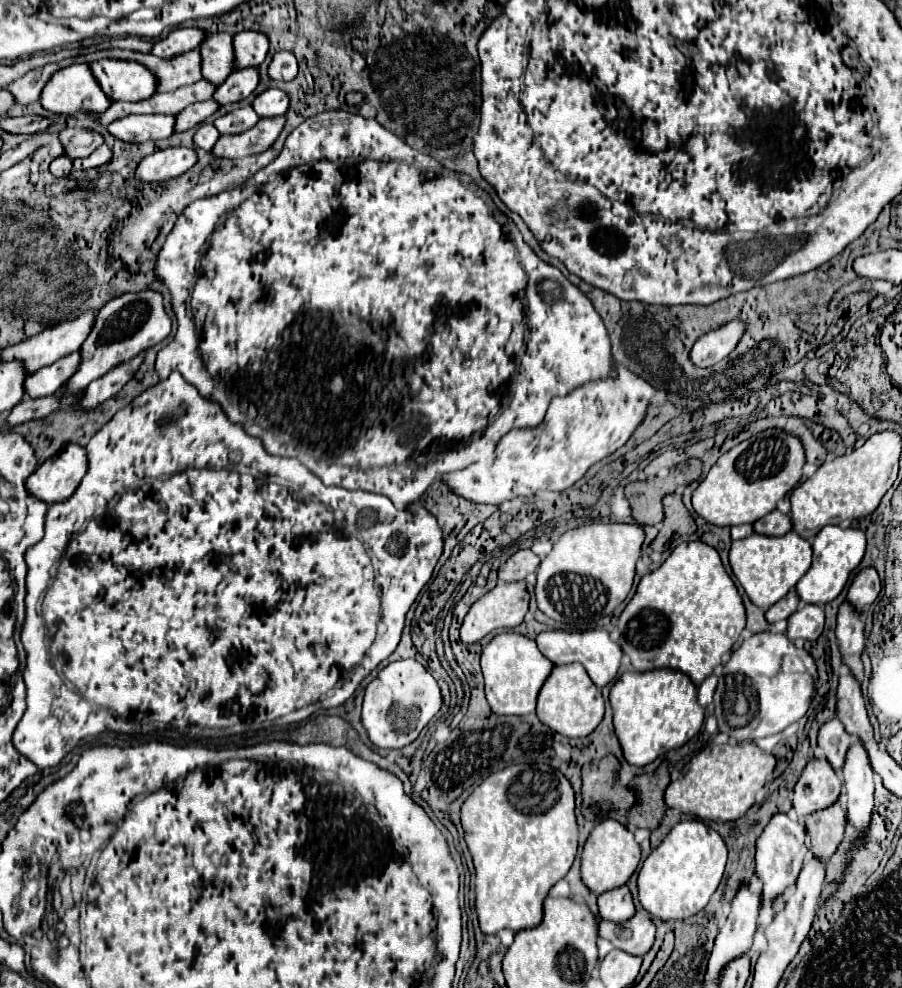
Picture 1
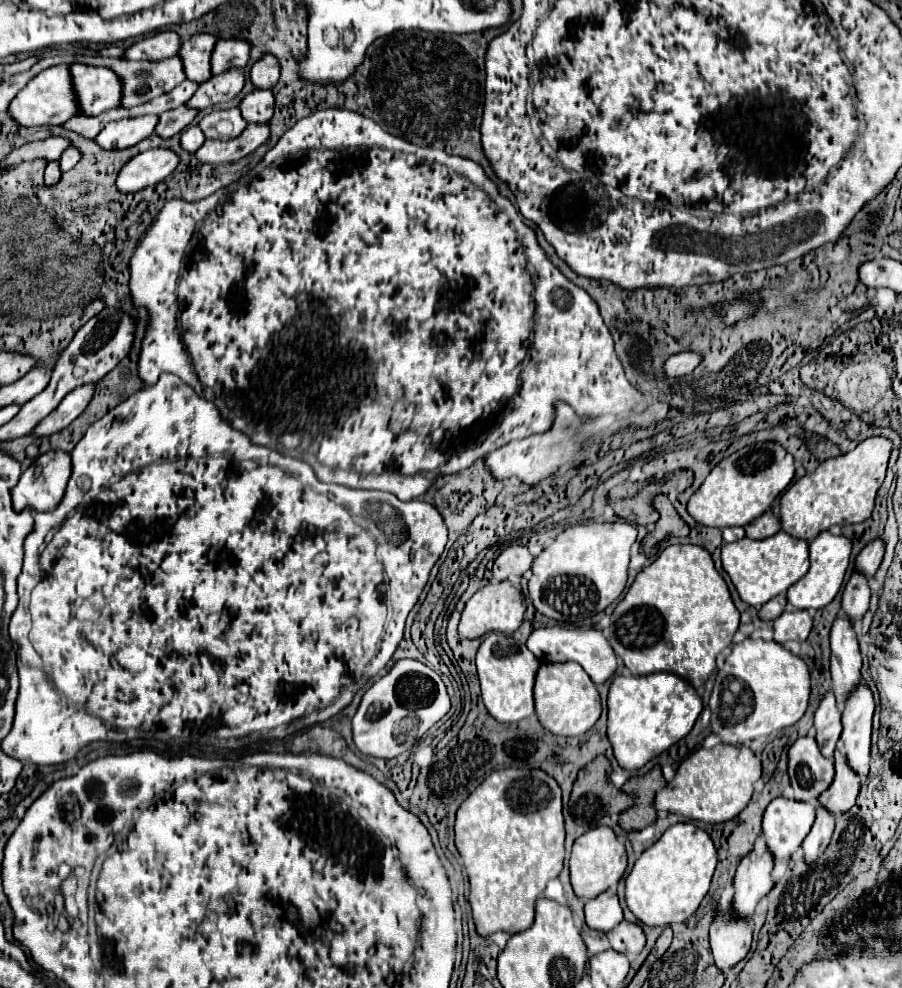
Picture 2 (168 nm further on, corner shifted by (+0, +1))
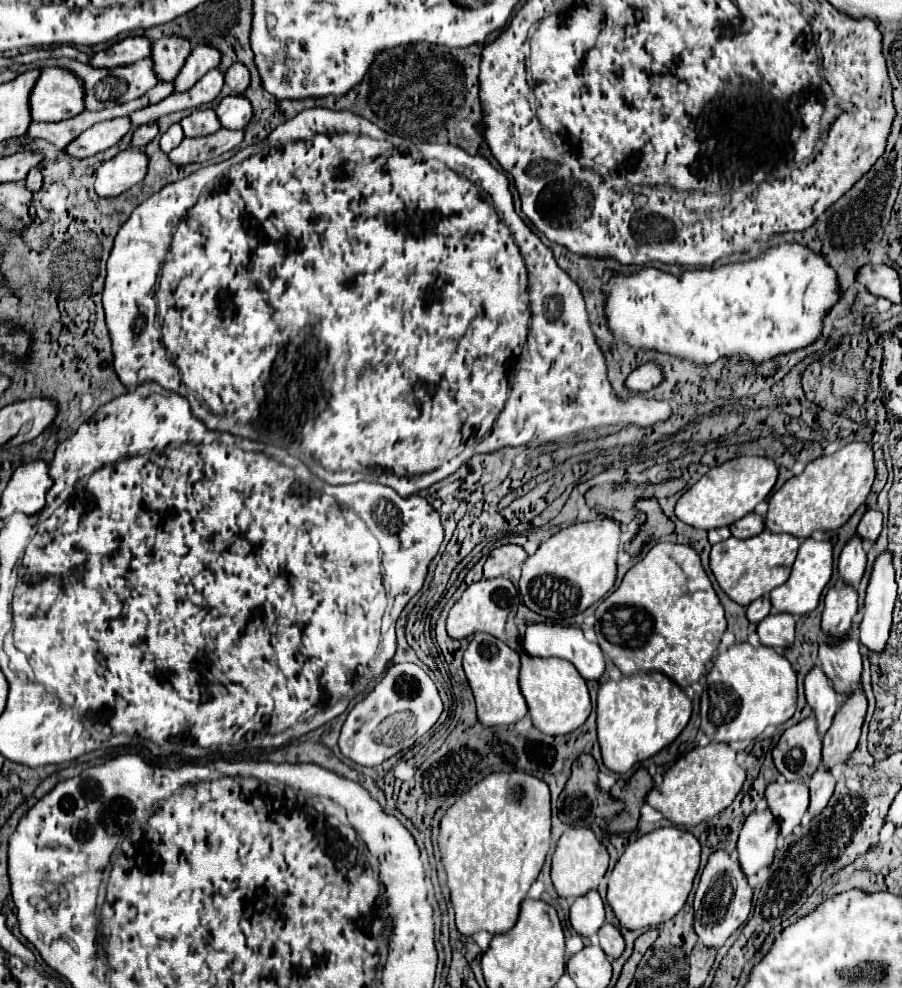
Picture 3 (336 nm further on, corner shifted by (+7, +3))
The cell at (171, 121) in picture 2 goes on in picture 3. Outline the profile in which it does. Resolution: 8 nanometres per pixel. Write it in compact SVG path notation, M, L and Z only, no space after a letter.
M157 121L139 125L139 127L135 129L135 133L133 133L133 147L137 147L137 149L145 147L157 133L159 133L159 125L157 125Z

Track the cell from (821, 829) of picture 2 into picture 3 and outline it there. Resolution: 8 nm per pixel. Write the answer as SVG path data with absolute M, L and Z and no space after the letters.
M823 767L811 777L809 781L809 791L811 791L811 805L809 805L809 815L817 817L823 813L823 809L829 805L829 799L835 789L835 777L827 773Z

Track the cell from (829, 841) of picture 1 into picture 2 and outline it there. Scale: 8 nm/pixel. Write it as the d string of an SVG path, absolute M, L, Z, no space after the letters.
M834 751L834 765L836 765L836 775L828 791L820 795L820 803L832 811L834 815L844 813L852 807L852 803L858 797L860 791L860 775L848 767L848 759L844 759L842 751Z

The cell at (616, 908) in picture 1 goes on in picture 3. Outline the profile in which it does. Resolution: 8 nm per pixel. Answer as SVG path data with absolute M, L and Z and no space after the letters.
M597 889L589 891L583 897L577 897L571 905L571 925L577 933L583 937L591 937L599 931L599 927L605 921L605 905L603 899L599 897Z

